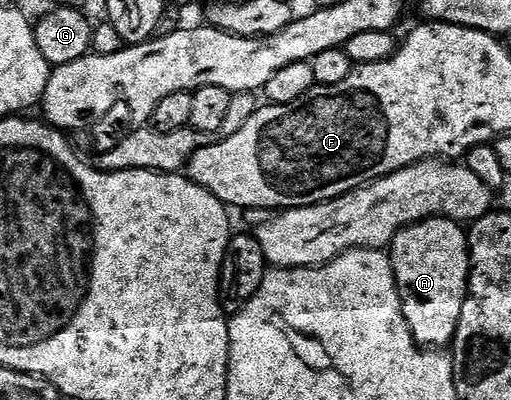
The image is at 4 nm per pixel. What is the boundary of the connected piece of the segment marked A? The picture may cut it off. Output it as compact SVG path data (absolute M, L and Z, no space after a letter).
M430 217L400 230L388 246L396 287L408 319L408 327L419 347L442 351L453 342L460 311L470 288L470 242L465 228L449 217Z

